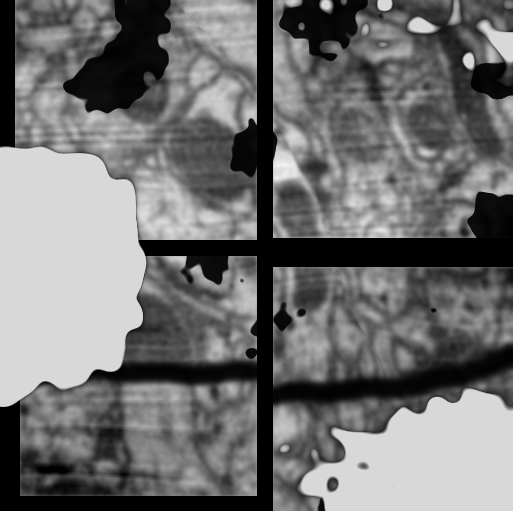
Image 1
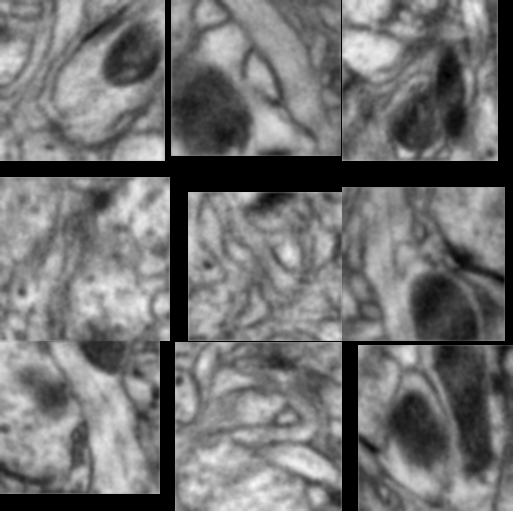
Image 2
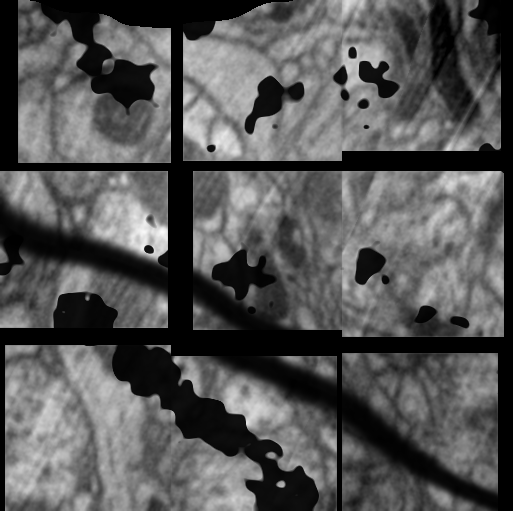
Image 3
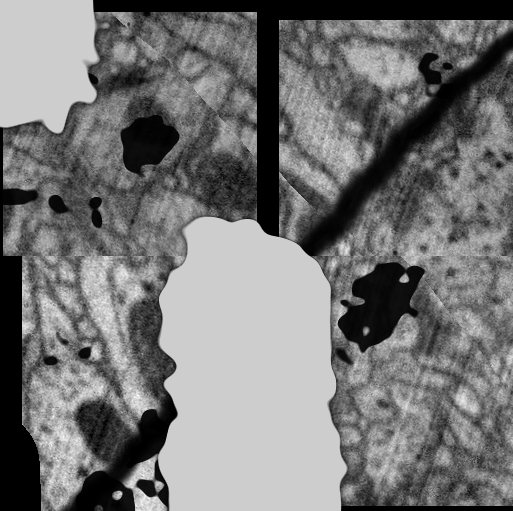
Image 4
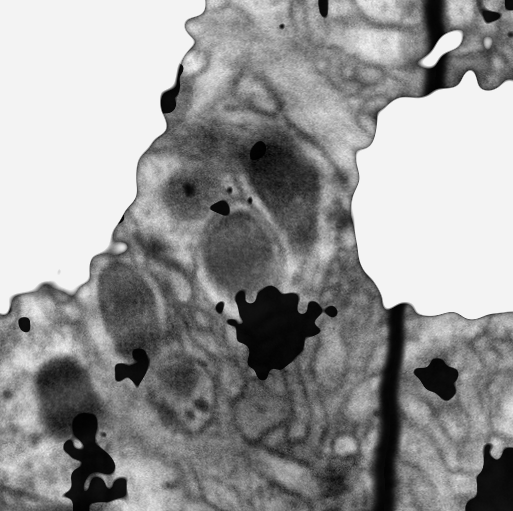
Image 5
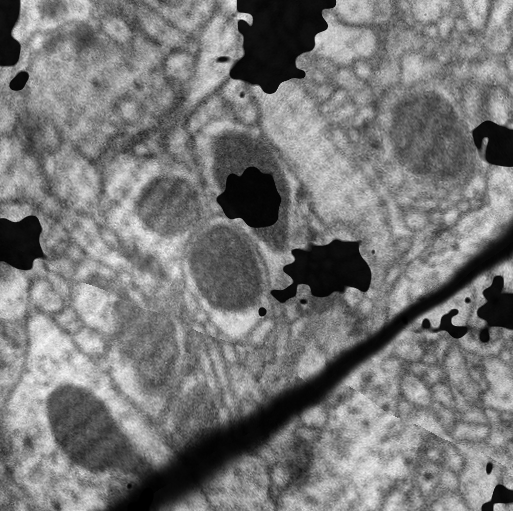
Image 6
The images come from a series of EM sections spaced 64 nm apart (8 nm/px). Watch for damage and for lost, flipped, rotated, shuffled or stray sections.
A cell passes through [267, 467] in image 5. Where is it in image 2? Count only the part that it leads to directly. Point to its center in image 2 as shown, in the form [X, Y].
[302, 460]

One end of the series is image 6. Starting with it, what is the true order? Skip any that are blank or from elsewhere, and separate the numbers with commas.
6, 5, 4, 2, 1, 3

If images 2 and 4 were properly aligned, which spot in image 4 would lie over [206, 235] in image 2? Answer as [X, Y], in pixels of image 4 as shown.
[380, 376]

